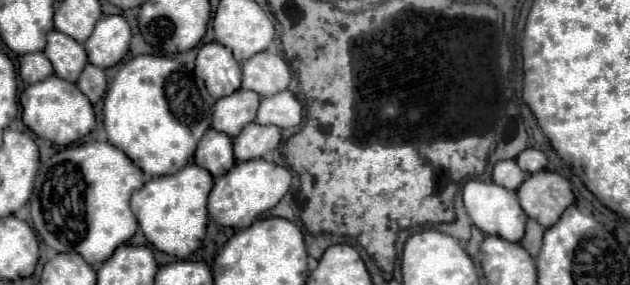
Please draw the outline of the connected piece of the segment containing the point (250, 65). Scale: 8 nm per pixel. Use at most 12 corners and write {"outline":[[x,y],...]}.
{"outline":[[270,52],[242,64],[242,88],[274,96],[290,84],[288,64]]}

